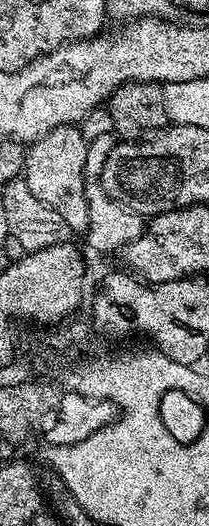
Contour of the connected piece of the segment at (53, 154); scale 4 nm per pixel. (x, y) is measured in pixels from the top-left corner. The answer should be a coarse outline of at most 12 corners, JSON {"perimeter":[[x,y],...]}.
{"perimeter":[[60,125],[32,142],[23,180],[71,231],[88,230],[90,138]]}

